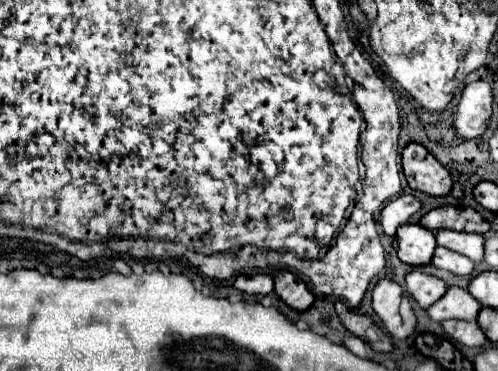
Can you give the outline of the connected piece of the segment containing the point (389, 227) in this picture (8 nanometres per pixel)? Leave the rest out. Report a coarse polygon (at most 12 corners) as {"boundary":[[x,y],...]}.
{"boundary":[[401,194],[381,210],[381,226],[395,236],[401,224],[421,208],[411,194]]}

